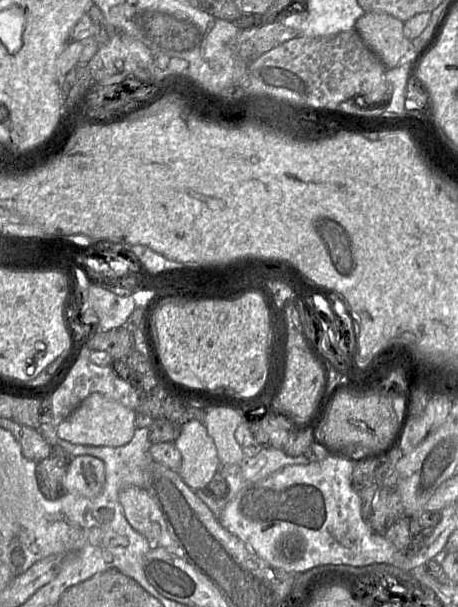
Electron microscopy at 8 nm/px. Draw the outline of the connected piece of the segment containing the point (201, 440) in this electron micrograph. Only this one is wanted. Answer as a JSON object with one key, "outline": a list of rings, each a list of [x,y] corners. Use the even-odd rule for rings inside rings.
{"outline":[[[190,420],[181,426],[179,437],[174,442],[179,450],[182,463],[178,474],[193,490],[203,490],[219,469],[217,449],[202,421]]]}

